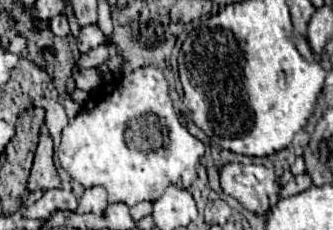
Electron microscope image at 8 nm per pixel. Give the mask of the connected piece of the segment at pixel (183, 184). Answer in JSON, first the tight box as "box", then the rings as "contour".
{"box":[58,66,204,206],"contour":[[[144,66],[132,74],[124,74],[124,78],[118,82],[104,84],[102,88],[90,92],[90,98],[84,102],[80,114],[62,130],[58,162],[84,188],[104,186],[108,192],[108,202],[124,202],[134,206],[142,200],[158,200],[170,182],[178,184],[180,188],[190,188],[190,184],[196,180],[196,168],[202,154],[204,144],[180,124],[172,108],[164,74],[158,68]]]}

